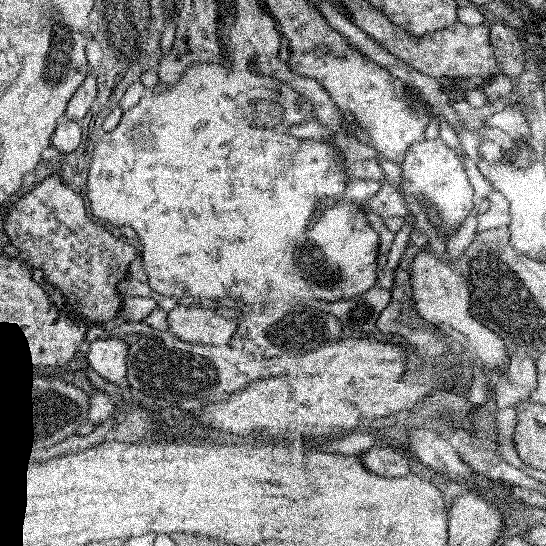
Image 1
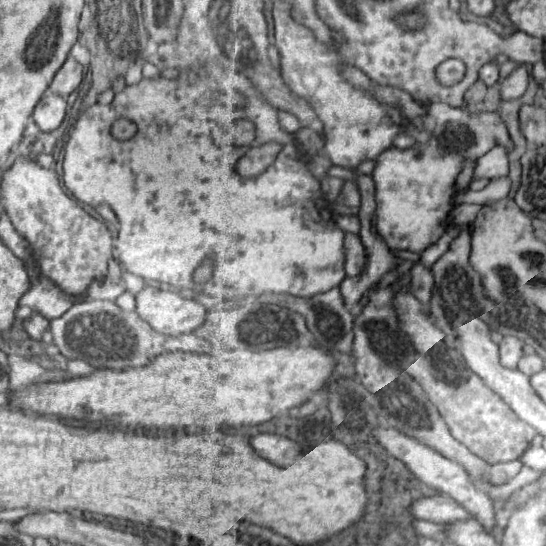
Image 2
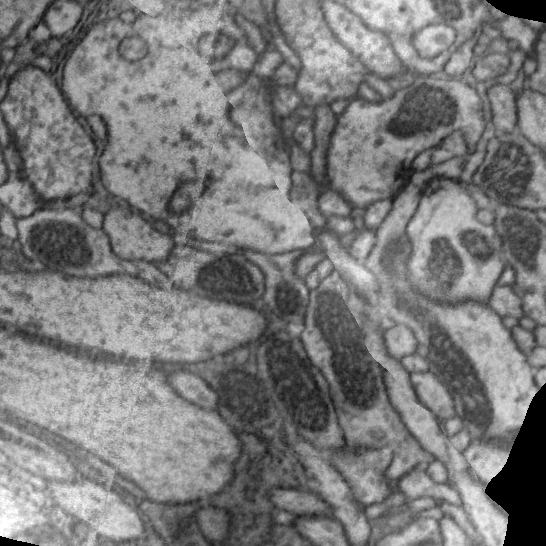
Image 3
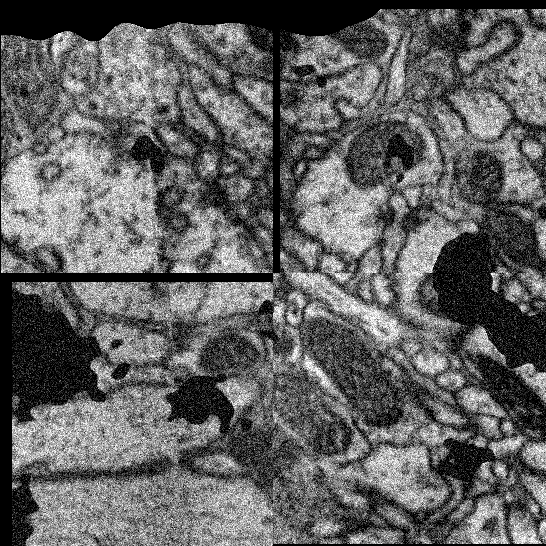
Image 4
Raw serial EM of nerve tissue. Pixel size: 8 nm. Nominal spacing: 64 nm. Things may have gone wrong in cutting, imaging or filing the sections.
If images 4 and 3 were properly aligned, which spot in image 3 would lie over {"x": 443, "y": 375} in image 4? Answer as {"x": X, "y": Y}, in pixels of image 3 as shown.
{"x": 410, "y": 357}

